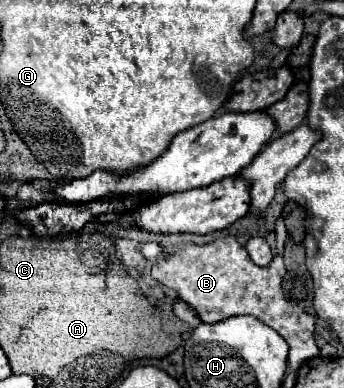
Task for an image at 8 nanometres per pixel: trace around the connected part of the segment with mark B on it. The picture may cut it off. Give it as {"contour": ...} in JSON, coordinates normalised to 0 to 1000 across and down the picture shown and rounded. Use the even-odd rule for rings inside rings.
{"contour":[[[674,606],[634,611],[599,631],[552,626],[523,637],[523,647],[477,647],[477,662],[442,683],[442,714],[477,740],[506,745],[523,776],[552,786],[587,832],[634,832],[680,812],[733,812],[791,843],[843,894],[843,956],[866,956],[884,930],[924,920],[930,899],[913,884],[913,817],[866,786],[849,786],[820,755],[826,709],[831,688],[820,662],[797,662],[791,688],[750,688]]]}

